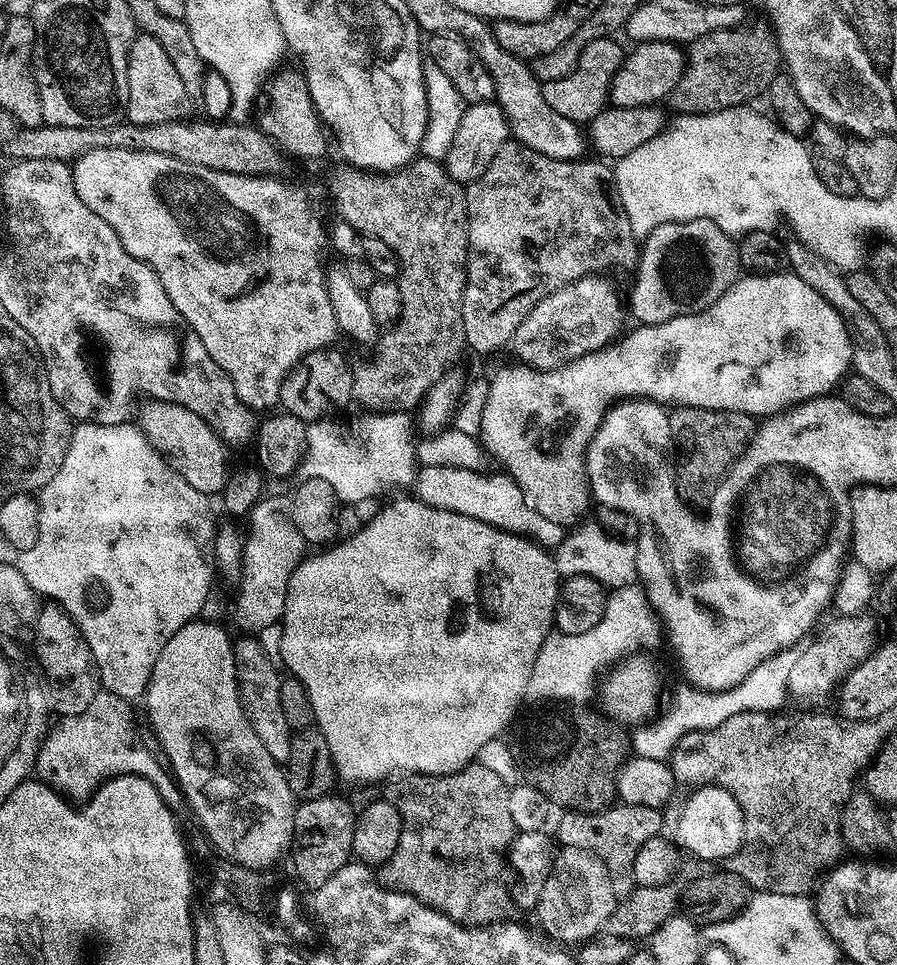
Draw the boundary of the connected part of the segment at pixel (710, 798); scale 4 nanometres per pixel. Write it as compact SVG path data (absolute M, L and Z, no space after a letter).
M706 784L687 794L688 801L676 820L675 843L685 853L688 851L700 860L728 861L744 844L744 819L734 794L722 790L717 784Z

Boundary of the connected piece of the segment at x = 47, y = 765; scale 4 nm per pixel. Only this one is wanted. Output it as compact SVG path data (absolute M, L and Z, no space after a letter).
M101 690L92 699L90 706L82 710L82 714L57 719L57 724L53 723L47 729L40 742L35 775L72 802L87 801L100 785L116 776L141 776L151 782L158 794L162 794L162 802L166 802L173 816L187 817L190 809L184 793L180 791L180 785L176 783L171 771L158 759L157 753L152 753L140 741L140 736L136 733L137 717L134 712L124 710L128 703L129 701L118 698L118 694Z

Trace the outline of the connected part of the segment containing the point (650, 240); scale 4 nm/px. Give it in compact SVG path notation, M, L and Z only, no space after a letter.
M712 220L658 226L643 237L636 270L630 316L640 326L704 312L742 276L737 241Z

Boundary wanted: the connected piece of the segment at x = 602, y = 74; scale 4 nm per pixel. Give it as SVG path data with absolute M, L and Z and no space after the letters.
M607 36L606 38L594 38L586 50L578 58L574 70L566 74L566 78L557 78L555 82L546 82L544 85L544 97L550 106L562 118L570 118L570 122L584 126L593 120L599 112L603 112L608 104L608 91L612 85L614 74L622 66L626 55L626 48L619 44L619 39Z

